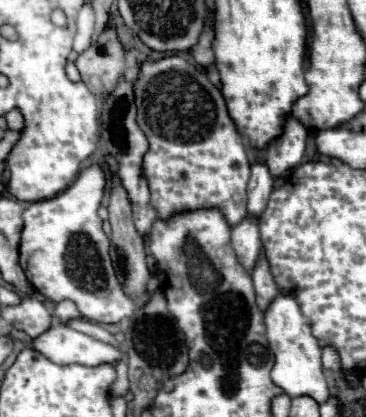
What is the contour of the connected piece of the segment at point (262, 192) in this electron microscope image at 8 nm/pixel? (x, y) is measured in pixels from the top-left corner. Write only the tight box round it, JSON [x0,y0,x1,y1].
[248,165,272,219]

